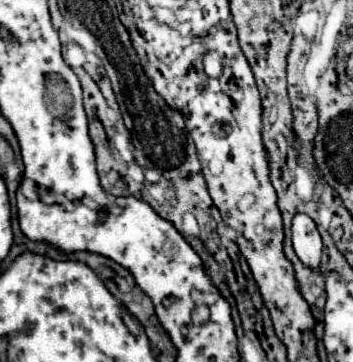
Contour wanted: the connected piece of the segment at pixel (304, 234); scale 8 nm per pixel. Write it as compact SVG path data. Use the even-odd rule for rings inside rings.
M297 214L293 218L291 230L293 230L293 248L299 260L309 268L317 268L321 262L323 244L315 222L307 214Z

